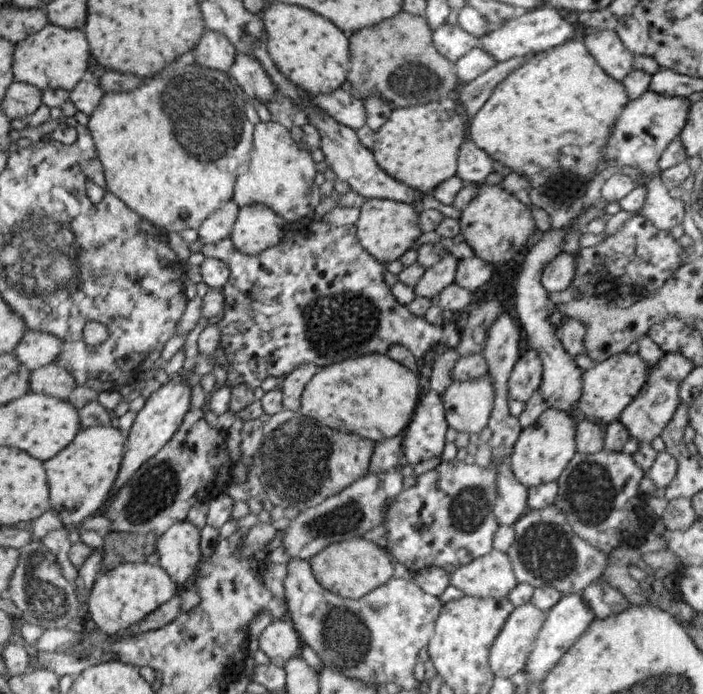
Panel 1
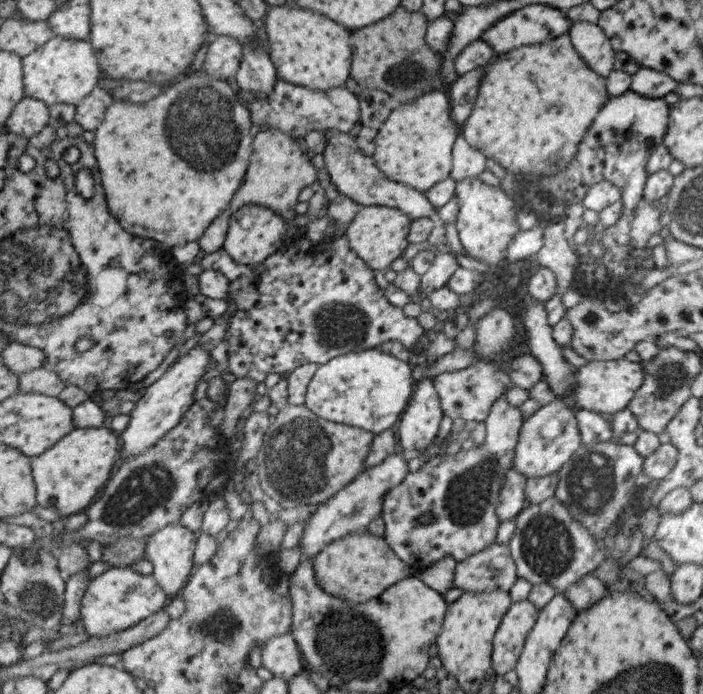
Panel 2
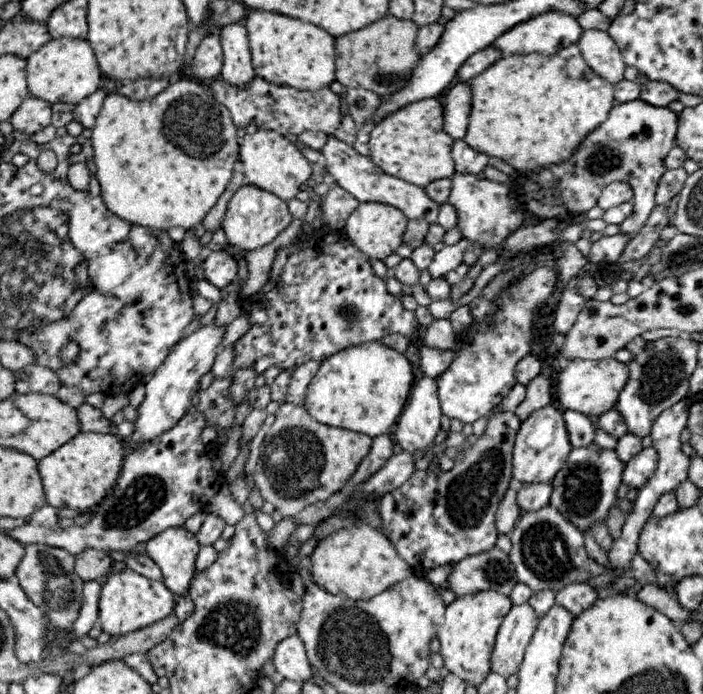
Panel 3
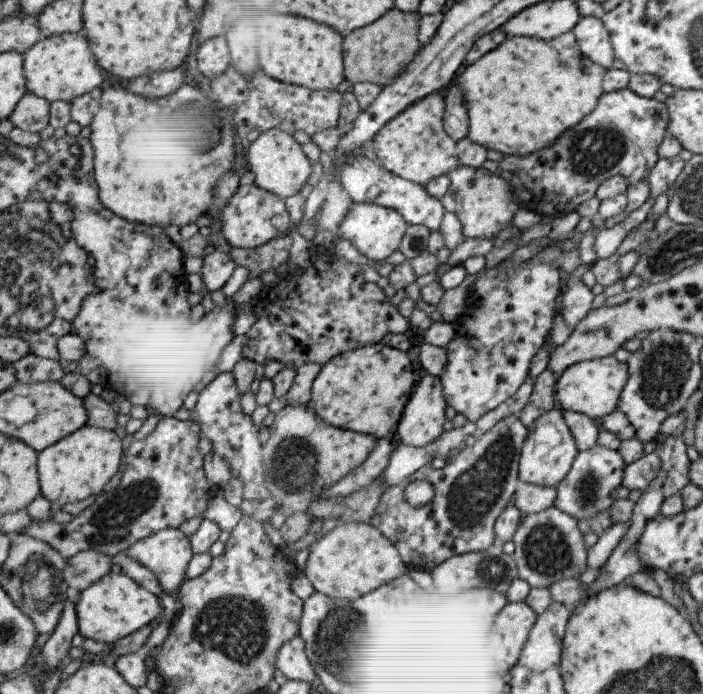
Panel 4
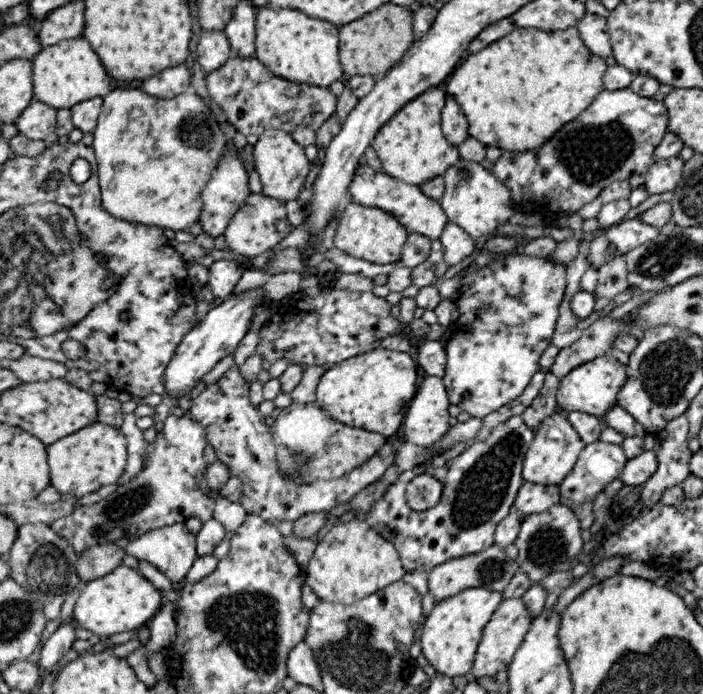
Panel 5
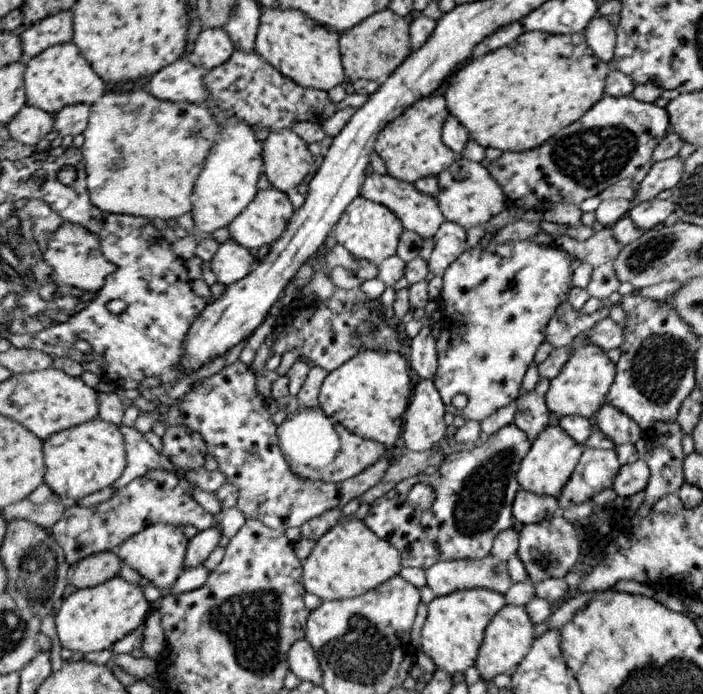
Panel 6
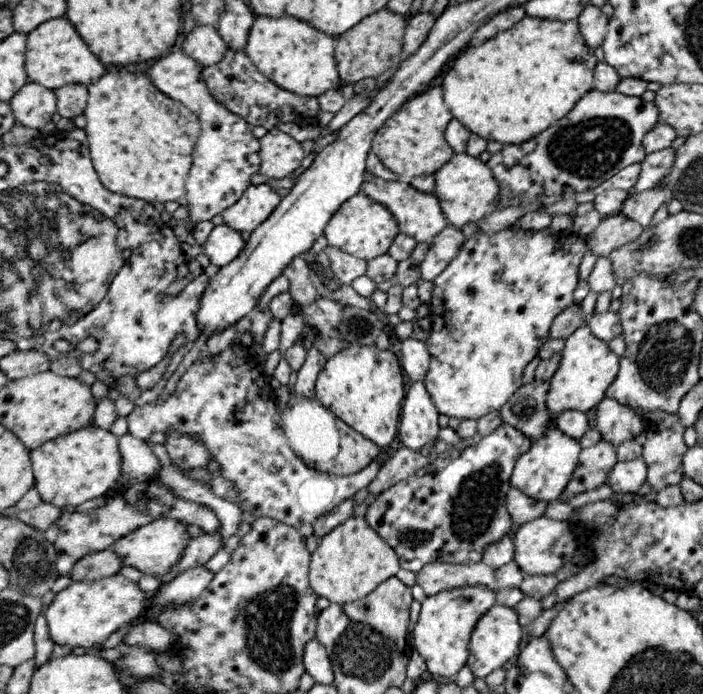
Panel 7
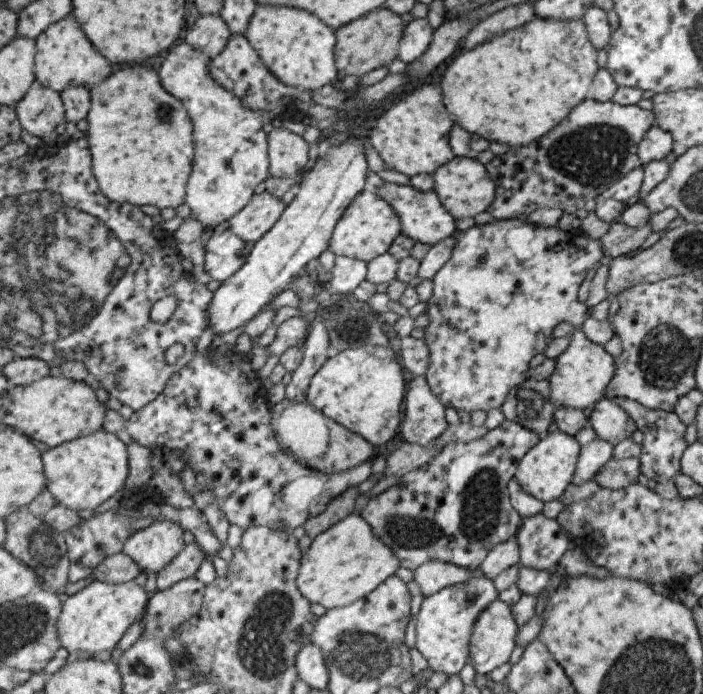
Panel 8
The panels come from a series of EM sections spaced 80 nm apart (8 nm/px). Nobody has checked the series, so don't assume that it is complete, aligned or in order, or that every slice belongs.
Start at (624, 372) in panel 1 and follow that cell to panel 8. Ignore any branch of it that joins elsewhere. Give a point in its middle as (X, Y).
(583, 371)

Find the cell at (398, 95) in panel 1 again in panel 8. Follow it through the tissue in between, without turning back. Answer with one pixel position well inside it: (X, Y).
(373, 42)

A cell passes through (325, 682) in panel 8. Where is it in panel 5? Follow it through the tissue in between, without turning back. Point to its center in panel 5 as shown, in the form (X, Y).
(302, 668)

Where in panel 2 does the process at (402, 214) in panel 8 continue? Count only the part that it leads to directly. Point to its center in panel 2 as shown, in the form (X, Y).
(354, 173)

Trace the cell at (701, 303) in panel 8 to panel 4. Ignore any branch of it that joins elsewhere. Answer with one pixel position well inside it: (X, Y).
(663, 373)

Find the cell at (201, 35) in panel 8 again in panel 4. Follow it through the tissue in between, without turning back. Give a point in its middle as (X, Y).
(214, 58)

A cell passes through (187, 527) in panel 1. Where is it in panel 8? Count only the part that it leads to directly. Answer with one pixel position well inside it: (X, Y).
(153, 548)

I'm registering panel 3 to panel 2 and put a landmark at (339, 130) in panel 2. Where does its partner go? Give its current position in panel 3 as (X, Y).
(331, 131)

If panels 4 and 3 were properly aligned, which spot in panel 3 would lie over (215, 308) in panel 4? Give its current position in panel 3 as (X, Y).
(219, 306)

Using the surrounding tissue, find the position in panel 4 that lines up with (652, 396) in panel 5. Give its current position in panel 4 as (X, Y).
(649, 395)

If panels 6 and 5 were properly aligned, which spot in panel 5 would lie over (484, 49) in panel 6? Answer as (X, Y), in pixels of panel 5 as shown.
(483, 40)

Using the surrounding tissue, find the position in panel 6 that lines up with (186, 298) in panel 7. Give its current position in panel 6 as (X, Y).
(186, 311)

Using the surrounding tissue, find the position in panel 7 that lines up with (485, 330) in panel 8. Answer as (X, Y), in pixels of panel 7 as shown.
(481, 335)

